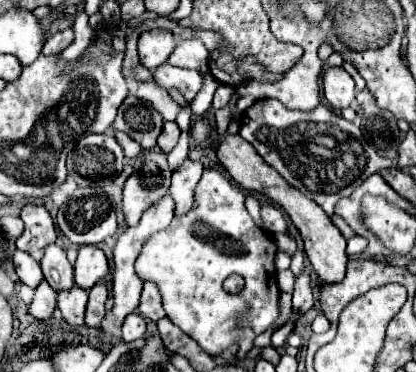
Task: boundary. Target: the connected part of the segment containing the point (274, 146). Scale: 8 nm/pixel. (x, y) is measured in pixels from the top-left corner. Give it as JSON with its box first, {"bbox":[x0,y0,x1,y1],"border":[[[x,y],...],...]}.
{"bbox":[240,99,394,217],"border":[[[278,99],[256,101],[242,113],[240,135],[270,167],[280,169],[288,185],[316,201],[330,217],[338,199],[352,195],[370,175],[394,165],[394,161],[380,157],[366,143],[362,131],[354,123],[338,117],[326,105],[318,105],[312,111],[290,111]]]}

